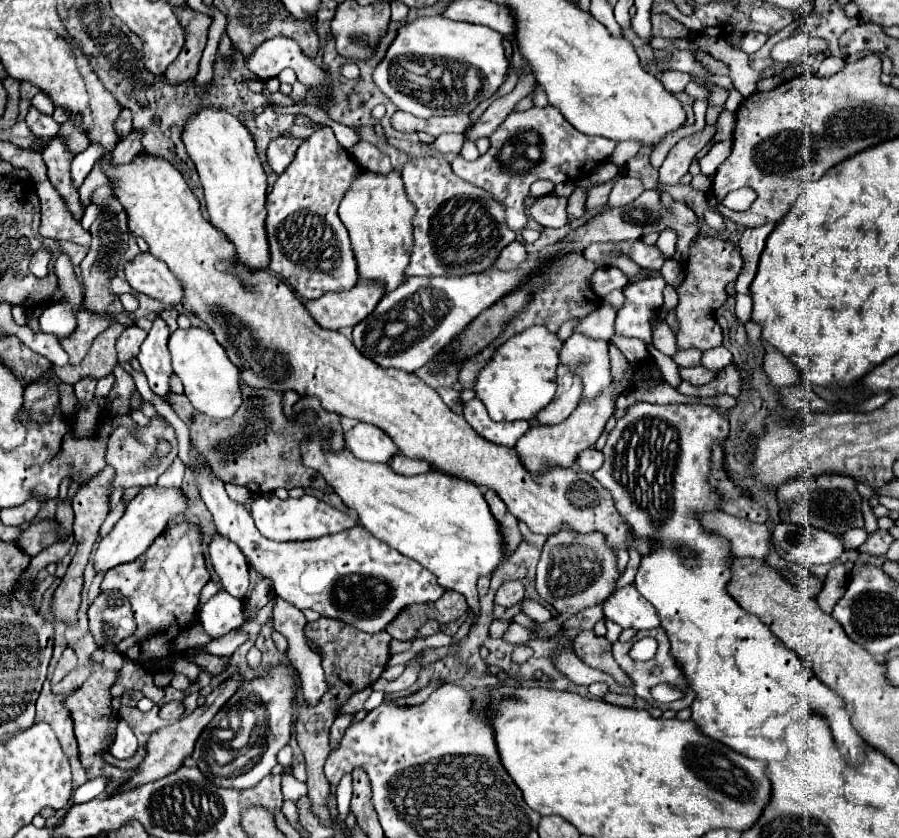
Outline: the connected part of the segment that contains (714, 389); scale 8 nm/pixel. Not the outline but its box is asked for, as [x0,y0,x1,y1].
[677,366,741,398]

